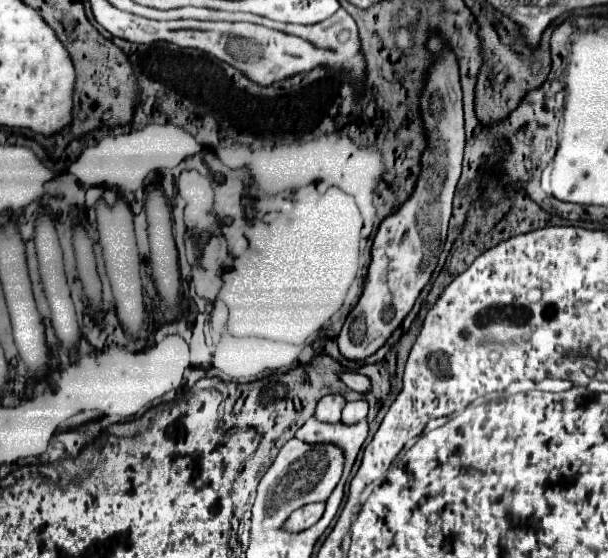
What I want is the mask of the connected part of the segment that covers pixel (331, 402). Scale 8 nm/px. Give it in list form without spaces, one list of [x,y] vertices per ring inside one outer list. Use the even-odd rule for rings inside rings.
[[[329,394],[325,398],[321,398],[317,402],[317,408],[315,408],[315,418],[319,422],[329,422],[329,424],[335,424],[335,422],[341,422],[341,410],[345,406],[345,398],[341,394]]]

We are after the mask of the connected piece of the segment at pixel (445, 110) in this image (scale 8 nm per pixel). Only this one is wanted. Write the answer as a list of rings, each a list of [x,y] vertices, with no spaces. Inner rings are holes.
[[[437,36],[429,40],[429,50],[439,58],[429,70],[429,82],[421,96],[421,116],[425,118],[425,132],[429,136],[429,144],[421,156],[423,170],[413,196],[399,208],[399,212],[385,218],[377,230],[365,290],[359,298],[359,304],[347,316],[337,340],[339,350],[347,360],[365,360],[391,338],[391,334],[411,312],[421,290],[431,280],[437,258],[443,252],[447,224],[451,218],[453,192],[461,176],[465,130],[457,60],[437,40]]]

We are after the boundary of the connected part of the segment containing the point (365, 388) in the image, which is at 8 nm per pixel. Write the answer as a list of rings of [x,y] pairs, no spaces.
[[[341,372],[341,380],[355,392],[359,394],[367,394],[371,392],[371,378],[357,374],[357,372]]]

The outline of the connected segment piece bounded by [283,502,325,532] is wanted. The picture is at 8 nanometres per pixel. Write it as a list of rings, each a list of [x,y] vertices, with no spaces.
[[[307,504],[307,506],[303,506],[303,508],[299,508],[299,510],[295,510],[289,518],[287,518],[287,522],[283,524],[283,528],[287,530],[287,532],[301,532],[301,530],[307,530],[307,528],[311,528],[319,518],[321,518],[321,512],[325,510],[325,504]]]

